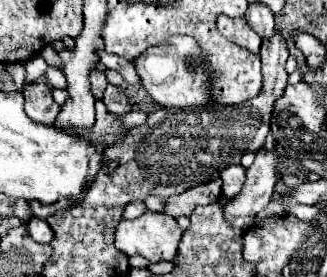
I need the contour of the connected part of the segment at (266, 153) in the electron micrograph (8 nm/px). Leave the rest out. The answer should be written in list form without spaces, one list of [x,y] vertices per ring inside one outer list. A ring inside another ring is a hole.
[[[260,148],[256,152],[254,164],[246,170],[246,184],[242,192],[224,208],[224,218],[228,220],[228,224],[240,230],[246,230],[254,224],[254,216],[270,204],[274,184],[278,180],[276,164],[276,148]]]

